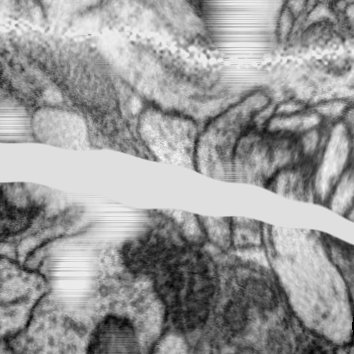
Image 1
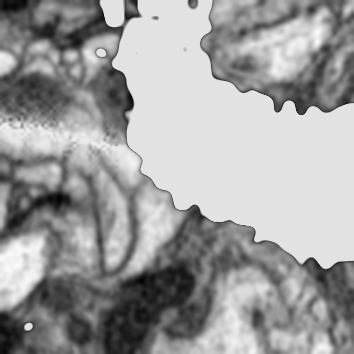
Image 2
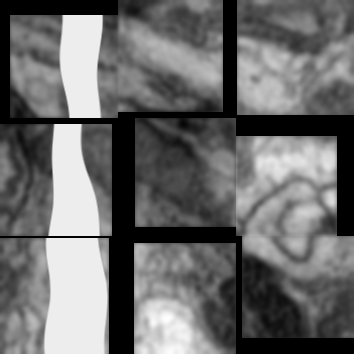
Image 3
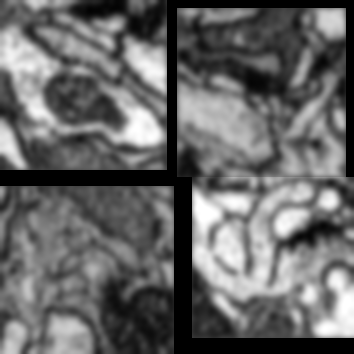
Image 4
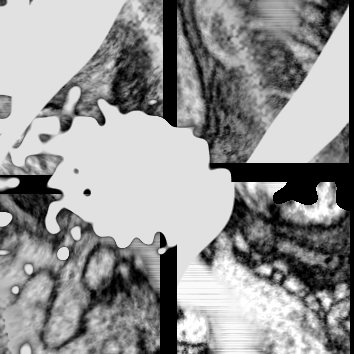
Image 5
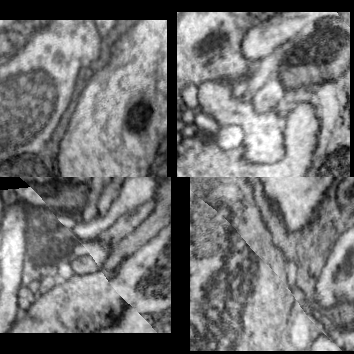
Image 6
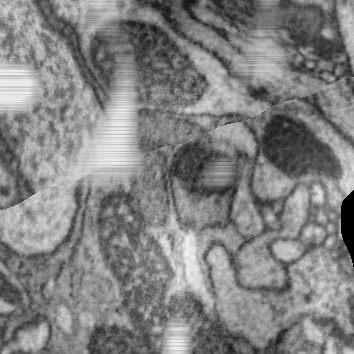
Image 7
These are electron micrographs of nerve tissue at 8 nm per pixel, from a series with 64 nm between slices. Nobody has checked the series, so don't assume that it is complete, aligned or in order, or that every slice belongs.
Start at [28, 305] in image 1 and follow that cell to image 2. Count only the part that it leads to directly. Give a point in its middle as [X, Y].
[304, 351]

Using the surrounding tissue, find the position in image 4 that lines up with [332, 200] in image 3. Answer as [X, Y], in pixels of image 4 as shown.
[322, 202]

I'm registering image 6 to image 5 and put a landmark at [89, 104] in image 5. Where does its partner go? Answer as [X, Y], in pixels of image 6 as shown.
[254, 326]

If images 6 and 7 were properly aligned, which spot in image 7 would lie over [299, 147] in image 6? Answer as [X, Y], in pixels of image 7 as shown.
[218, 277]

